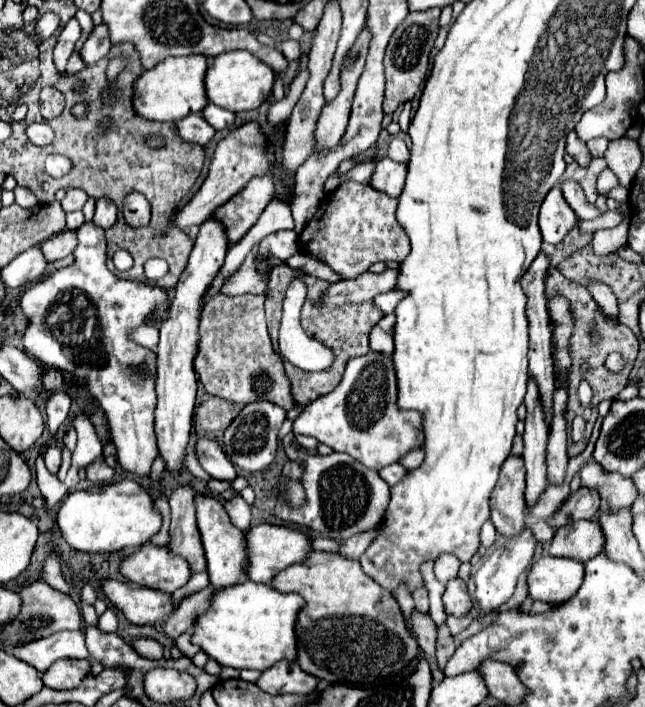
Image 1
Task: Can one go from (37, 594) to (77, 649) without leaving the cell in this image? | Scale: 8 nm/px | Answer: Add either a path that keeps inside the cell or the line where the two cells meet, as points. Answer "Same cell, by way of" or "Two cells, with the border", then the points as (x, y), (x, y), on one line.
Two cells, with the border (10, 650), (13, 647), (21, 646), (27, 644), (28, 642), (33, 642), (34, 640), (39, 640), (40, 638), (51, 636), (56, 632), (82, 630)

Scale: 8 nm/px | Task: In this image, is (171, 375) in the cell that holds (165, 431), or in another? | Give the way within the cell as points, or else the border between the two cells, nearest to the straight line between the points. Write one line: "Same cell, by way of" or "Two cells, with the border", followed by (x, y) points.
Same cell, by way of (171, 404)

